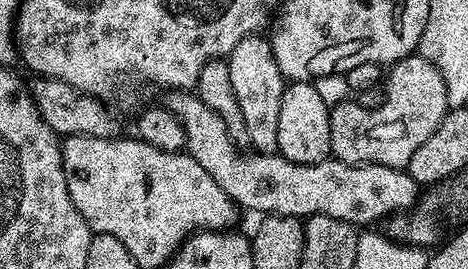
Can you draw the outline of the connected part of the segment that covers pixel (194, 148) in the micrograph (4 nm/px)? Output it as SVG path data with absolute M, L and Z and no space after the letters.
M169 90L164 95L163 107L171 110L171 114L175 114L175 118L179 118L183 126L184 151L195 158L195 162L199 162L199 166L203 166L203 170L207 170L211 178L215 178L219 190L223 190L225 198L233 201L238 209L250 208L253 212L261 212L260 214L298 218L345 216L343 222L361 226L361 216L369 216L369 208L385 208L385 204L393 204L393 192L419 192L419 185L409 177L408 171L397 176L401 169L388 168L382 164L344 164L336 158L320 160L318 164L296 164L280 154L248 154L249 156L241 157L242 149L227 134L223 120L198 98L196 91Z

